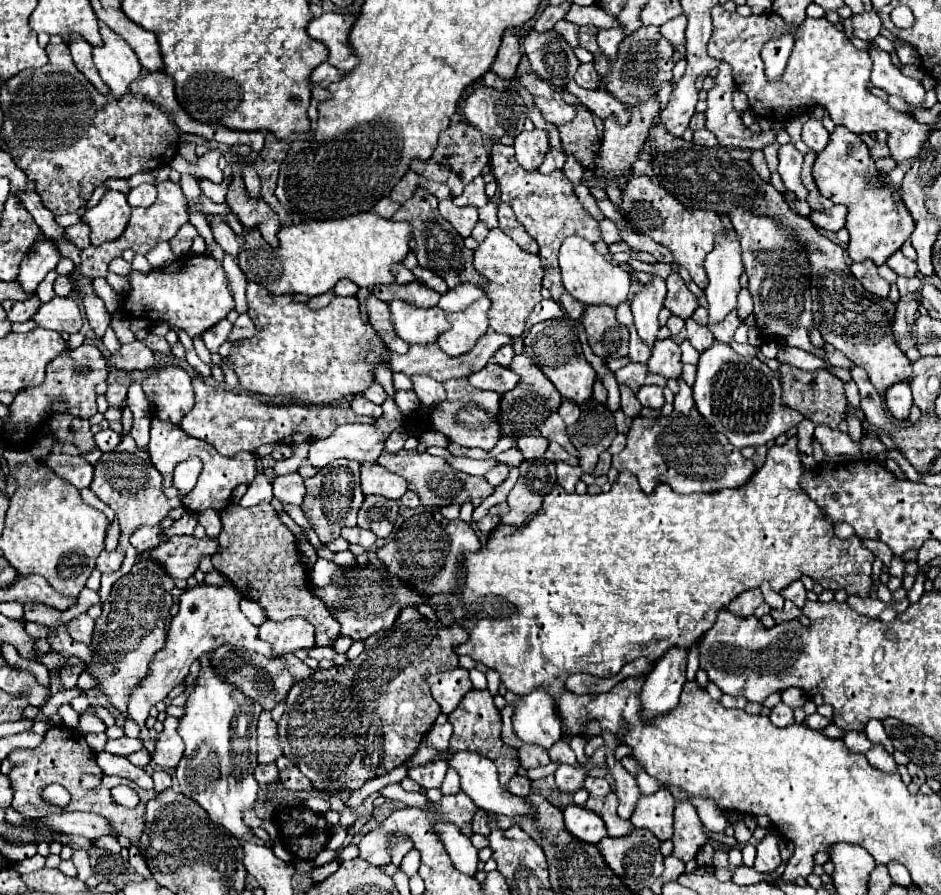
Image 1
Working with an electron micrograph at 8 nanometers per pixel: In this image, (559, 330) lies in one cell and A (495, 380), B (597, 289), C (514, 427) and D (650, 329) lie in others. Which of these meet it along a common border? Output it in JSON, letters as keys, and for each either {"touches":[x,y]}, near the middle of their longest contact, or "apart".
{"A":"apart","B":"apart","C":{"touches":[544,374]},"D":"apart"}

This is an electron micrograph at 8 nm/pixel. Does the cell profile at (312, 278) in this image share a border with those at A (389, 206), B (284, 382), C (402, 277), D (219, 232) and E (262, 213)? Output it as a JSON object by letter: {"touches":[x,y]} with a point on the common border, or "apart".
{"A":{"touches":[380,215]},"B":{"touches":[266,289]},"C":{"touches":[391,271]},"D":{"touches":[240,250]},"E":{"touches":[264,239]}}

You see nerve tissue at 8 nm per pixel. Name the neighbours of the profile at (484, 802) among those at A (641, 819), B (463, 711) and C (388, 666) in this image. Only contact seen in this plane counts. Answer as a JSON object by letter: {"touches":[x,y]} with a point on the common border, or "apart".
{"A":"apart","B":{"touches":[485,757]},"C":{"touches":[414,753]}}

